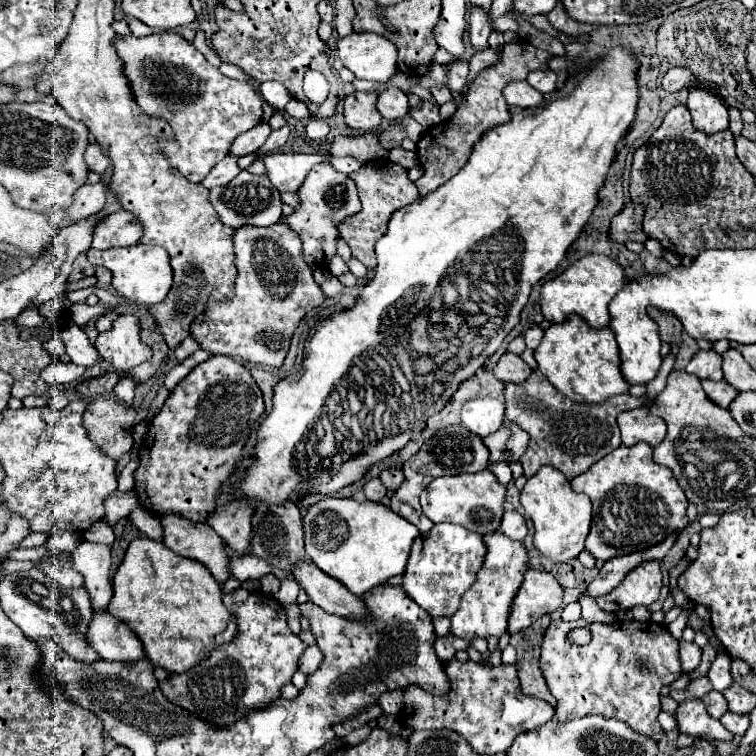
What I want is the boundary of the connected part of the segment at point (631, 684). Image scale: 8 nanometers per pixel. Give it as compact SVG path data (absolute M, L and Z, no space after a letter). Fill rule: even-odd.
M557 618L551 622L541 644L541 672L551 694L557 698L555 718L559 722L567 722L575 716L599 714L603 718L621 720L635 732L659 742L665 736L657 722L657 714L661 710L659 692L683 674L677 640L665 626L651 620L619 620L613 624L587 624L593 640L587 646L573 646L567 642L567 632L577 626L583 626L583 620L565 622ZM639 660L647 662L645 670L635 666Z

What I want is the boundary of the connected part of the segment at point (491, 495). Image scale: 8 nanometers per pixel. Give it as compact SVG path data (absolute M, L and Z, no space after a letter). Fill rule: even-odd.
M491 470L445 476L445 478L441 476L421 492L421 506L431 522L451 522L479 534L487 534L487 532L495 532L501 524L505 492L507 486L501 484Z

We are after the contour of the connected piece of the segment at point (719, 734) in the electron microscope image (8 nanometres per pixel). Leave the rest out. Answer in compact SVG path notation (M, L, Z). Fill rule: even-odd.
M697 698L679 704L677 722L679 722L679 730L691 736L707 736L719 742L733 740L733 734L725 730L717 718L709 716L705 710L705 704Z

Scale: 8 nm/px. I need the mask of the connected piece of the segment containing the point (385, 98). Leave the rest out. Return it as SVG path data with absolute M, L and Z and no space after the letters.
M387 88L379 94L377 110L381 112L383 118L401 118L409 110L409 98L405 92L397 88Z

